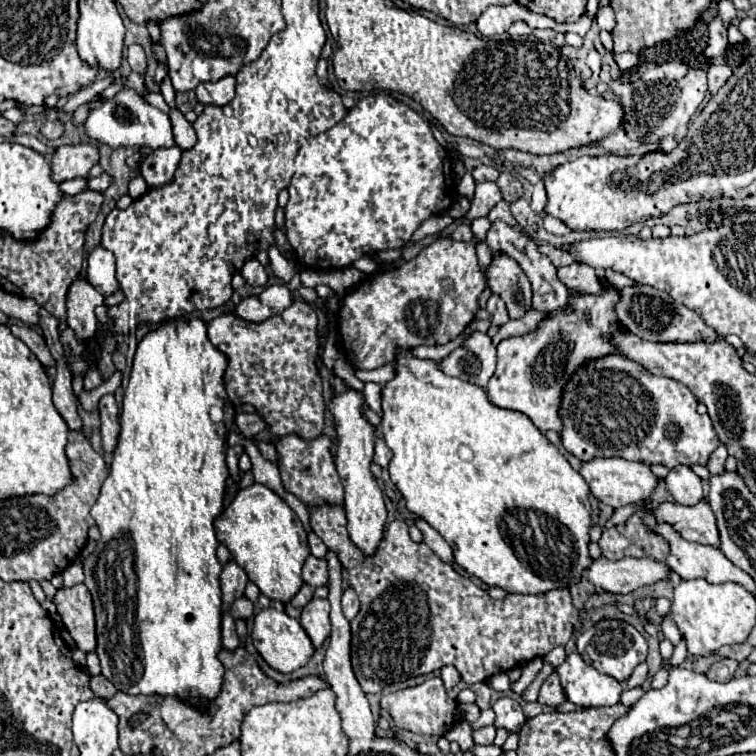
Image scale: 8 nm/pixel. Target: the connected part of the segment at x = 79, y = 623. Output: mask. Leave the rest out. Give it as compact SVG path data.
M76 584L72 588L60 588L54 596L54 604L58 614L62 616L64 626L70 630L76 646L82 652L96 650L96 622L94 622L94 606L92 596L84 584Z

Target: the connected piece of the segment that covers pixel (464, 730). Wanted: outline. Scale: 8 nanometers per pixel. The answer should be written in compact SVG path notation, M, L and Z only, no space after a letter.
M466 720L454 724L444 736L446 736L446 738L456 738L456 742L460 744L460 750L462 750L462 752L472 750L472 746L474 746L474 742L470 740L470 736L472 736L472 728L470 728L470 724L468 724Z

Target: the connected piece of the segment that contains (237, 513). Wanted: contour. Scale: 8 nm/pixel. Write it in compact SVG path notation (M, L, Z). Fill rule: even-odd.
M252 484L236 494L236 498L224 508L224 512L214 520L214 530L216 538L230 550L232 558L238 562L238 566L248 574L248 578L262 590L264 596L270 600L280 600L288 602L302 586L302 564L306 556L310 556L308 540L306 540L306 530L298 516L292 512L292 508L278 496L274 494L268 486L264 484Z

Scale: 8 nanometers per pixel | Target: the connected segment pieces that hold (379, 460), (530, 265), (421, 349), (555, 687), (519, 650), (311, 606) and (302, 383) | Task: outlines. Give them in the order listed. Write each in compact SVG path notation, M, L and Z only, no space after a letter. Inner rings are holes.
M382 438L376 440L376 452L374 452L374 462L382 468L388 468L388 462L392 460L390 448L386 448L386 442Z
M496 220L496 222L492 222L492 228L486 234L486 242L488 242L492 252L506 252L514 260L518 260L518 264L522 266L522 270L526 272L526 276L528 276L528 280L532 284L532 310L554 312L554 310L560 310L560 306L566 304L570 290L558 280L556 266L552 264L552 260L546 254L542 254L538 250L536 242L528 234L524 234L520 230L520 226L510 226L506 222Z
M462 336L456 338L456 340L452 340L452 342L448 342L448 344L444 344L444 346L418 346L418 348L414 348L412 352L414 352L414 356L422 356L422 358L430 358L430 360L440 362L440 360L446 358L458 344L462 344Z
M552 672L544 680L544 684L540 688L540 694L538 694L538 702L548 706L548 708L558 708L562 702L566 702L566 694L564 694L564 688L562 688L556 672Z
M322 504L310 508L312 530L330 550L338 552L340 562L348 572L350 586L358 592L362 604L360 612L352 620L352 668L366 694L380 692L394 682L406 682L408 678L430 674L448 664L456 666L466 684L484 682L486 678L522 666L536 656L546 656L552 648L564 646L574 632L578 610L572 604L568 588L544 594L506 594L504 600L494 600L470 578L460 576L452 566L444 564L424 542L412 542L404 520L390 522L390 530L386 530L372 556L360 552L360 548L350 540L346 524L344 506Z
M312 598L302 608L300 624L316 648L320 648L322 642L330 634L330 616L328 614L330 614L330 602L326 598Z
M294 302L282 314L264 322L246 322L226 312L208 324L208 336L218 350L228 356L224 384L234 406L250 404L260 414L276 444L288 434L304 440L318 438L324 432L324 396L322 380L316 368L318 360L318 318L308 302Z

